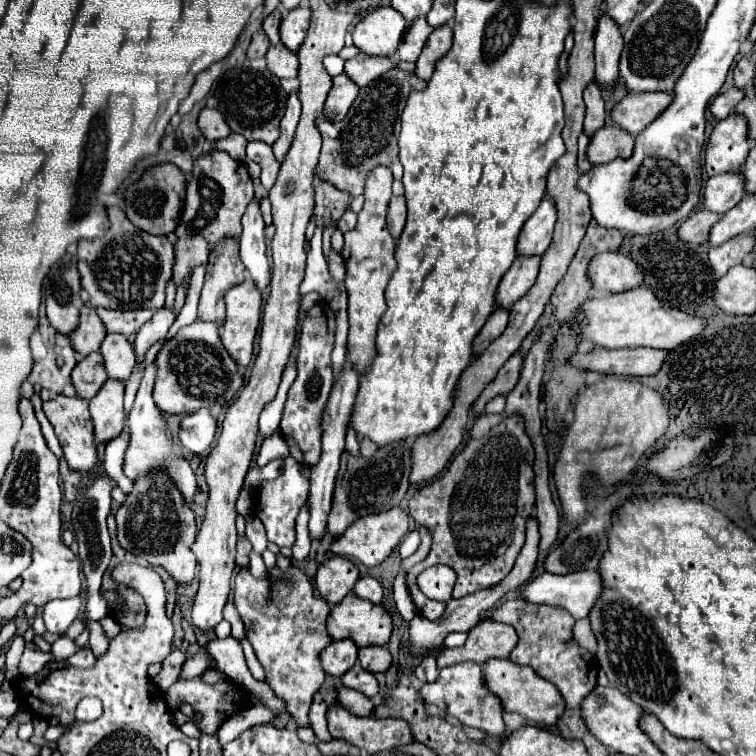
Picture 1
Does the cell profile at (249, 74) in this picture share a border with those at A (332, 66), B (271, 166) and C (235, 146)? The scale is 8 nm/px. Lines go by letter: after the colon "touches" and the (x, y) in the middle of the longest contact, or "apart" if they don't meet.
A: apart
B: touches (261, 141)
C: touches (241, 134)

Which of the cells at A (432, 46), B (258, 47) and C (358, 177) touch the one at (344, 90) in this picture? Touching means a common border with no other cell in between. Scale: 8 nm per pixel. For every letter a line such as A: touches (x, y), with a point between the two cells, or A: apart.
A: apart
B: apart
C: touches (346, 111)

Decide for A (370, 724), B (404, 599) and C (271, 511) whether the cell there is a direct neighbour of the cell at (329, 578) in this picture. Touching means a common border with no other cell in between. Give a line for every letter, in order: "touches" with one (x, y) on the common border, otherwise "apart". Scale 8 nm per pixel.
A: apart
B: apart
C: apart

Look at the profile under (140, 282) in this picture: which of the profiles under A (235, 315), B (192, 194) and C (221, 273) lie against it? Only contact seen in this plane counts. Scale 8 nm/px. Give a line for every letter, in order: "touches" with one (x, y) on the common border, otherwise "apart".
A: apart
B: touches (173, 262)
C: apart

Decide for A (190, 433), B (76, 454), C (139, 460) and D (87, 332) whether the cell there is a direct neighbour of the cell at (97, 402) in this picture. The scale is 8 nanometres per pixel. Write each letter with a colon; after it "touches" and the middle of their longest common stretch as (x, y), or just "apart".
A: apart
B: touches (91, 421)
C: touches (125, 422)
D: apart

